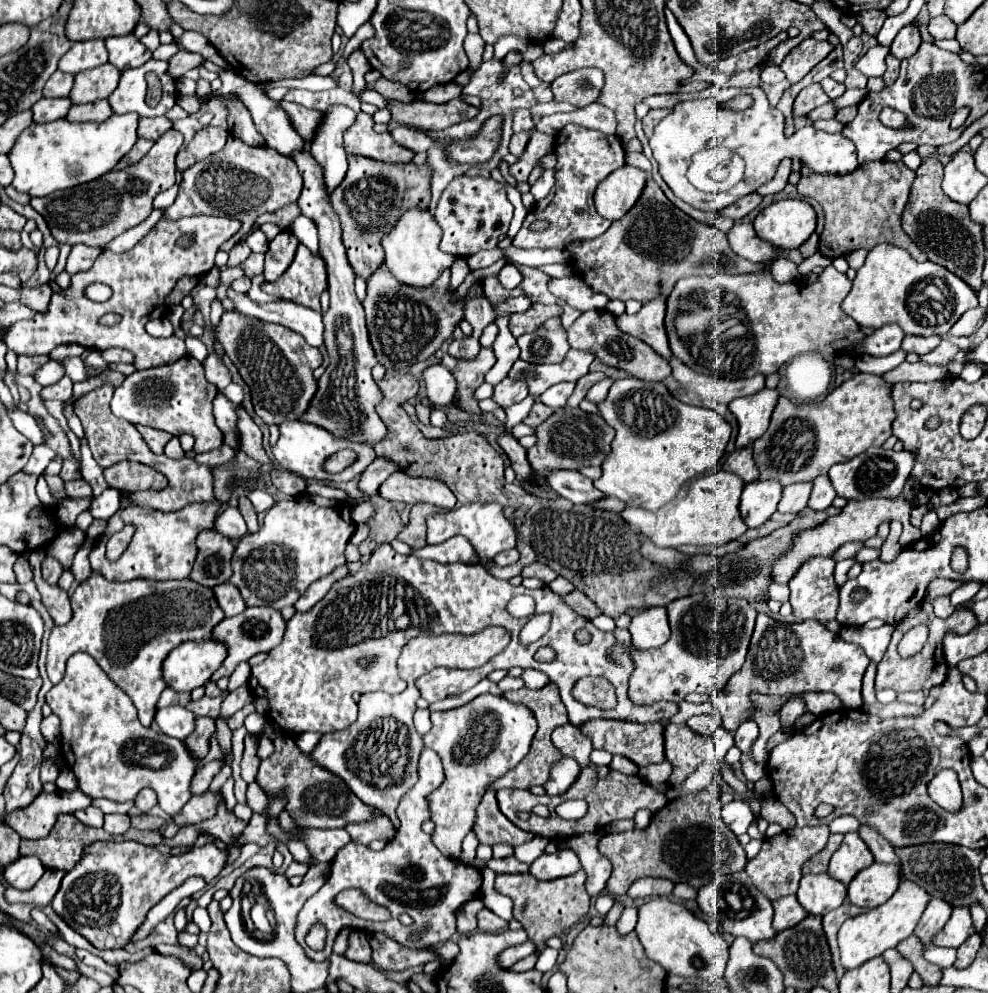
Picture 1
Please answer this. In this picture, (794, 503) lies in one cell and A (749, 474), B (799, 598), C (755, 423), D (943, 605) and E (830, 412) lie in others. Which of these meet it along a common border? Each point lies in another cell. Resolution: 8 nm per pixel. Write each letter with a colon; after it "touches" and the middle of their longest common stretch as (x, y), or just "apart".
A: apart
B: apart
C: apart
D: apart
E: touches (797, 482)

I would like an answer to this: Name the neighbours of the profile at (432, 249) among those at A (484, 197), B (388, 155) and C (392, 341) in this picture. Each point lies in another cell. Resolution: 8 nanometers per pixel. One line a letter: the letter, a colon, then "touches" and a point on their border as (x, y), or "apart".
A: touches (441, 238)
B: apart
C: touches (411, 286)

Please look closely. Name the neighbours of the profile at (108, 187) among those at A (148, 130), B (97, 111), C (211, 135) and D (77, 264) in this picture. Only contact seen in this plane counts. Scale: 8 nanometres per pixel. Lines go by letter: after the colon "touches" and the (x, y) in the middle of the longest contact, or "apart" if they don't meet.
A: touches (162, 135)
B: apart
C: touches (175, 158)
D: touches (88, 245)

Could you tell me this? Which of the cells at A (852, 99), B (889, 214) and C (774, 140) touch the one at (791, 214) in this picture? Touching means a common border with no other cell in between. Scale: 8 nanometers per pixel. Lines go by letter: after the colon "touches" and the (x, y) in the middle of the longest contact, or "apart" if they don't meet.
A: apart
B: touches (819, 243)
C: apart

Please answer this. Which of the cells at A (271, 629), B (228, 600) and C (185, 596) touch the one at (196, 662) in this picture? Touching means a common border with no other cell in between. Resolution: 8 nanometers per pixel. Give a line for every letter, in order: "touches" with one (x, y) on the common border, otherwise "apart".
A: touches (225, 656)
B: apart
C: touches (169, 653)

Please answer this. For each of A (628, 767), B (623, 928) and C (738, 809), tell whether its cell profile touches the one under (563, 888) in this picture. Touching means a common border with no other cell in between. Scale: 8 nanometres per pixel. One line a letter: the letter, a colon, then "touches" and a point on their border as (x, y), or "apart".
A: apart
B: apart
C: apart

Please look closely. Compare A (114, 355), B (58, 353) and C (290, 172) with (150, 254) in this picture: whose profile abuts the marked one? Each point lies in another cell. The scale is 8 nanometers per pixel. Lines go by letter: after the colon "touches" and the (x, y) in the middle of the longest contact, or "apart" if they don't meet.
A: touches (120, 347)
B: touches (68, 343)
C: touches (186, 216)

